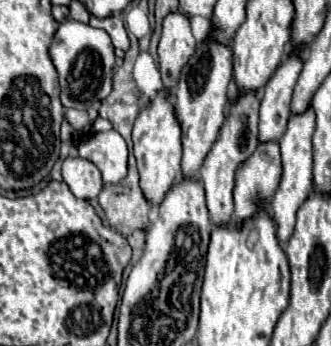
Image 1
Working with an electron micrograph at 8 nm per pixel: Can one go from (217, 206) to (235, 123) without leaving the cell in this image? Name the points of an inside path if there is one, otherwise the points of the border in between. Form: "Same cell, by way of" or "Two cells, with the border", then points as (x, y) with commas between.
Same cell, by way of (216, 205), (212, 170)

